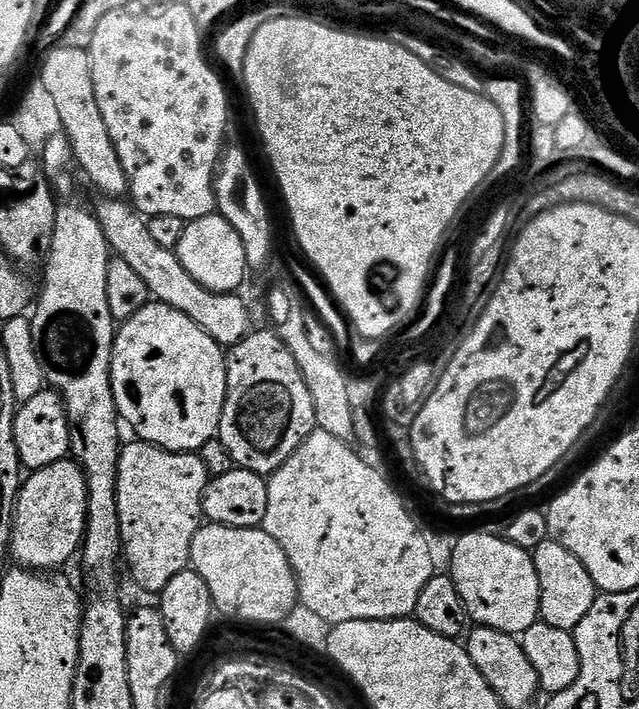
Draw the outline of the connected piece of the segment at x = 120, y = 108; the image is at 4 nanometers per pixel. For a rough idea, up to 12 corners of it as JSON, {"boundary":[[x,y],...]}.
{"boundary":[[187,3],[86,51],[145,217],[216,212],[228,92]]}

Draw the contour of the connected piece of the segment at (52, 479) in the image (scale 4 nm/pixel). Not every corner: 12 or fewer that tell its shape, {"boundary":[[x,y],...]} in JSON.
{"boundary":[[75,460],[31,473],[10,556],[60,570],[81,551],[88,479]]}

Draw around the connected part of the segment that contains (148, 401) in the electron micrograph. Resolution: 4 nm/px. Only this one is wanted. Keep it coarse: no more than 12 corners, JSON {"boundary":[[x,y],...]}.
{"boundary":[[149,302],[119,325],[121,421],[168,452],[217,439],[225,349]]}

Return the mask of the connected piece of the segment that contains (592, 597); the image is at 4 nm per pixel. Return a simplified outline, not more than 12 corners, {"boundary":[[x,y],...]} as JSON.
{"boundary":[[549,538],[531,553],[540,620],[575,633],[598,595],[586,566]]}

